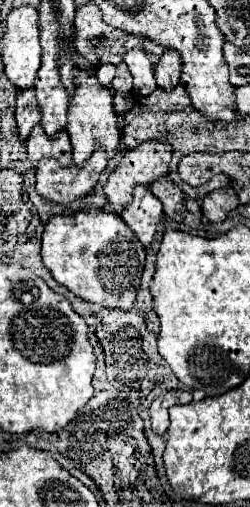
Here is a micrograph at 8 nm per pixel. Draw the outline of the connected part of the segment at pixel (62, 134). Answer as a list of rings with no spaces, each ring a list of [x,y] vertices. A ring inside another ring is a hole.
[[[35,126],[27,140],[27,158],[29,162],[39,162],[41,158],[55,158],[59,164],[69,166],[71,164],[71,142],[69,142],[67,132],[59,130],[55,138],[47,138],[43,128]]]

